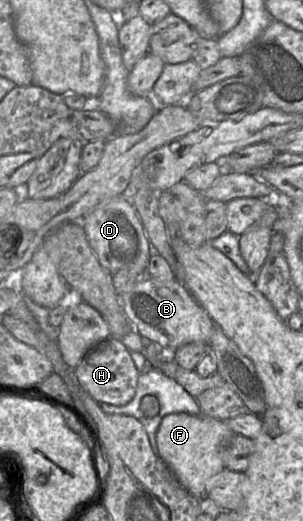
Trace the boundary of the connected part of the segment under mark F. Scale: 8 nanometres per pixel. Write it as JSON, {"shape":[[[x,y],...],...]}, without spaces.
{"shape":[[[172,413],[163,417],[156,434],[156,442],[160,458],[172,471],[180,485],[196,498],[203,499],[206,497],[207,481],[225,468],[223,446],[231,434],[237,433],[231,432],[222,420],[204,414]]]}

